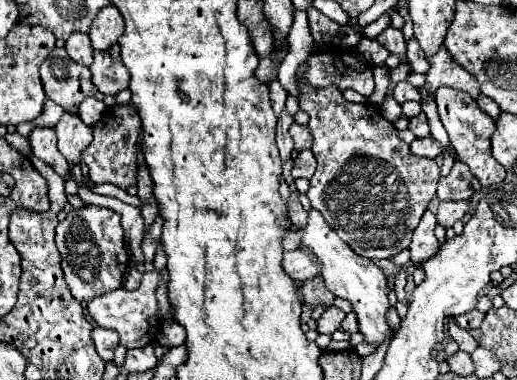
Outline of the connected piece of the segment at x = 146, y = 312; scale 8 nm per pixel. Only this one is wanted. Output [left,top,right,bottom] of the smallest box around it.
[87,272,161,350]

